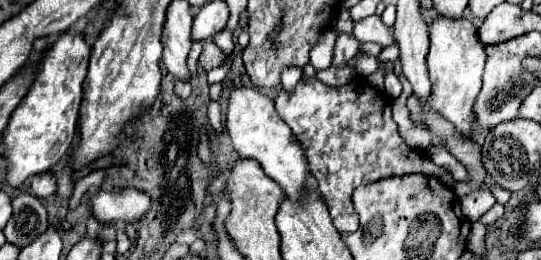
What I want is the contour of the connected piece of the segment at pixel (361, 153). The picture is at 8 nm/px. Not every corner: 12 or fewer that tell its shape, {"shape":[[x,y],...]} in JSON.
{"shape":[[363,75],[301,77],[277,113],[339,233],[361,183],[445,173]]}

